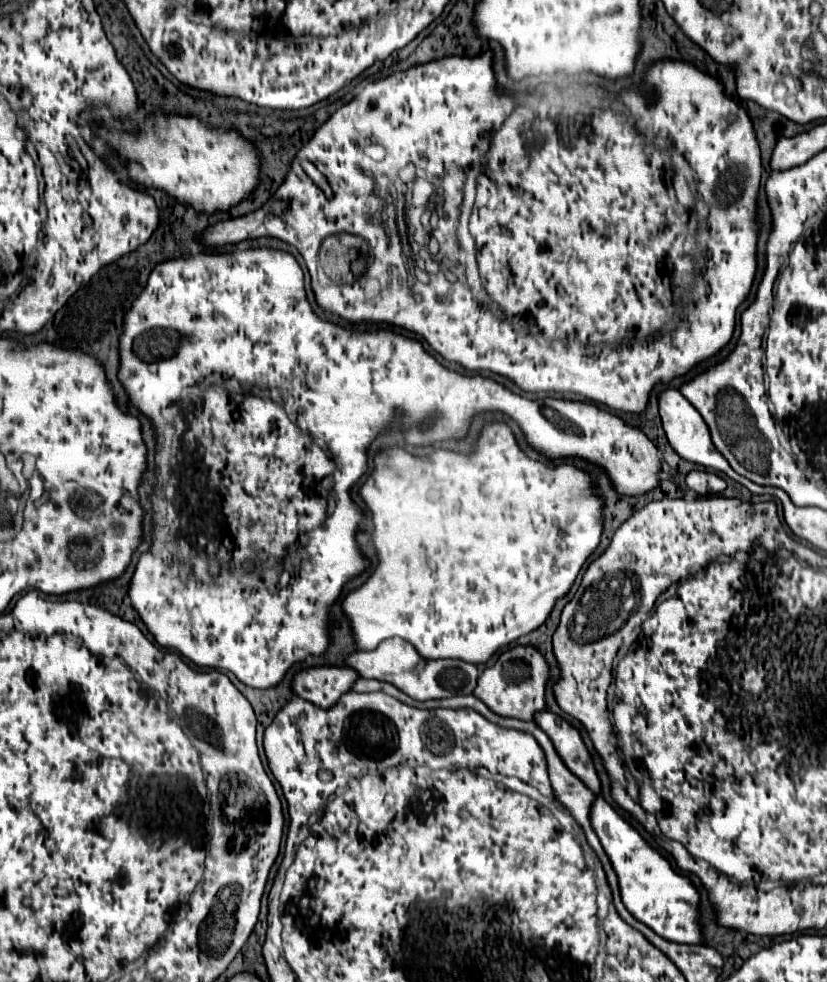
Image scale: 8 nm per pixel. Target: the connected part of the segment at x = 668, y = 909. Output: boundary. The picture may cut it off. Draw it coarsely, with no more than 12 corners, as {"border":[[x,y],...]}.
{"border":[[601,796],[591,826],[625,908],[701,944],[699,892]]}

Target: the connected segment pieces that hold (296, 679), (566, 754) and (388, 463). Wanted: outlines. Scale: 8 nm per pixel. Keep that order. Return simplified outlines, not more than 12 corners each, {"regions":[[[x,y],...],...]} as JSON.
{"regions":[[[313,666],[293,676],[291,690],[303,700],[331,708],[351,690],[357,672]],[[553,712],[535,714],[563,764],[599,794],[599,778],[579,732]],[[505,422],[473,454],[387,446],[377,566],[341,610],[485,664],[603,534],[597,480]]]}

